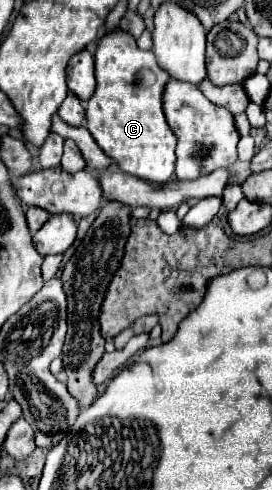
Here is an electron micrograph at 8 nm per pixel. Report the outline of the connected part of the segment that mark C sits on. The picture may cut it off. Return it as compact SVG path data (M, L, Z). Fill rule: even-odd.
M115 31L99 39L97 53L95 53L95 77L97 77L97 91L87 101L87 129L103 149L107 157L111 157L121 171L139 177L149 183L167 183L175 171L175 134L167 121L161 107L161 95L169 75L157 65L155 55L151 51L141 51L135 39L129 33Z

